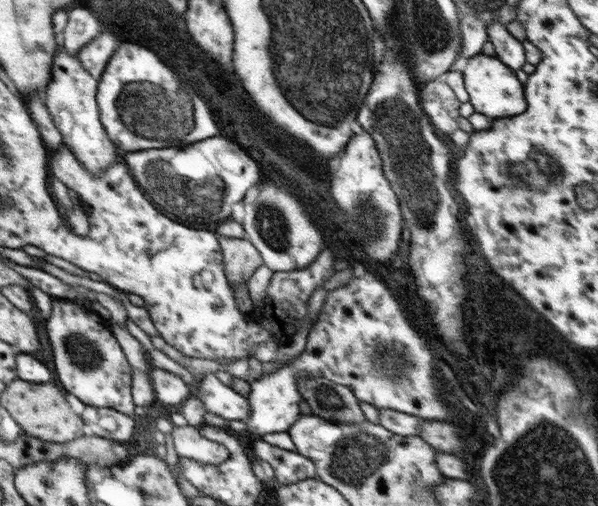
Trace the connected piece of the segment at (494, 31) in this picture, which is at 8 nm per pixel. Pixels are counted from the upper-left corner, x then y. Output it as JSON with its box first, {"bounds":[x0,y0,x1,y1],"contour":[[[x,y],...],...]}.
{"bounds":[487,22,526,71],"contour":[[[491,22],[487,26],[487,35],[496,49],[495,56],[513,71],[521,70],[526,62],[523,42],[516,40],[501,22]]]}

